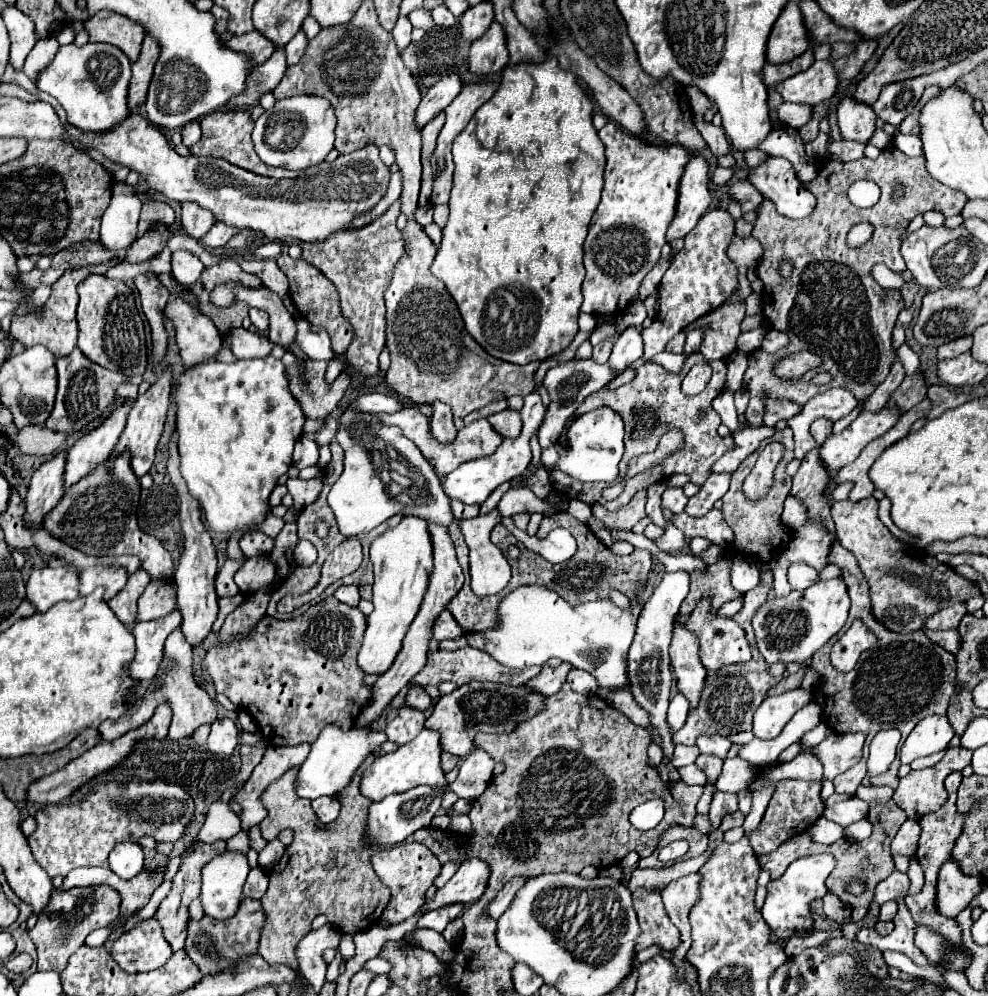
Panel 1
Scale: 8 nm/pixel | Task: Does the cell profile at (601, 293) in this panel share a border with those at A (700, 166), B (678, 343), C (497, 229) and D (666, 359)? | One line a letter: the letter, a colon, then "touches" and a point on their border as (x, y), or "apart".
A: touches (677, 199)
B: apart
C: touches (591, 218)
D: apart

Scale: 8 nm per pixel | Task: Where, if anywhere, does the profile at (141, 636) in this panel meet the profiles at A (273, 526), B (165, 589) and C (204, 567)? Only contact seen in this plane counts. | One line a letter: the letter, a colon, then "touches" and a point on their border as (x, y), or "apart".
A: apart
B: touches (157, 617)
C: touches (181, 616)

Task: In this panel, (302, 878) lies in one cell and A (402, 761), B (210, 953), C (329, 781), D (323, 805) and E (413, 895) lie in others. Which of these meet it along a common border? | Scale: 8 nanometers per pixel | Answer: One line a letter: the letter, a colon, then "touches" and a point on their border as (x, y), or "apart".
A: touches (361, 790)
B: touches (263, 925)
C: touches (294, 788)
D: touches (319, 819)
E: touches (382, 882)

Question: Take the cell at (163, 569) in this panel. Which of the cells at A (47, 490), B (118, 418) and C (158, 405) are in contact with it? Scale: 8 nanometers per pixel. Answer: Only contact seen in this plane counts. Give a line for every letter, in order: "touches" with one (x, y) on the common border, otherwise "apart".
A: touches (51, 509)
B: touches (89, 472)
C: touches (130, 461)

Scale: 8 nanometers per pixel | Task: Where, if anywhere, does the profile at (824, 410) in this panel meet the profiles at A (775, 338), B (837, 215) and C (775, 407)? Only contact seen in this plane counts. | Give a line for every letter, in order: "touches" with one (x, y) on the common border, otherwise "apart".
A: apart
B: touches (851, 393)
C: touches (795, 415)

